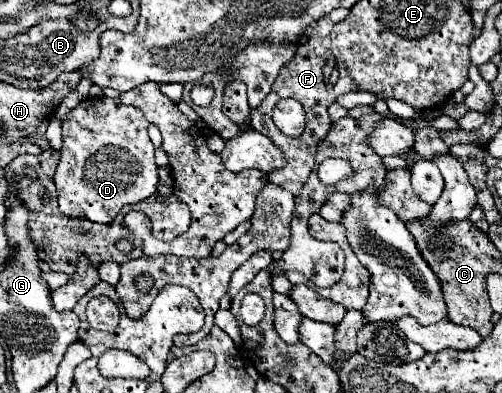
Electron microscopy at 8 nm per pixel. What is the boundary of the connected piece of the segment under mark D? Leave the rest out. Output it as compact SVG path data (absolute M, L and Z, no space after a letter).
M86 98L62 120L62 148L60 162L54 174L54 184L58 188L60 212L66 216L80 216L92 222L112 222L116 214L126 204L136 204L156 192L158 186L158 166L154 162L154 146L148 136L150 122L146 116L134 108L124 106L118 98Z

